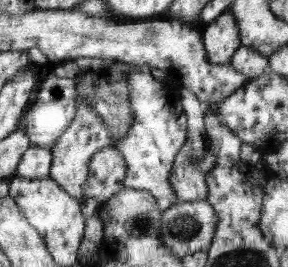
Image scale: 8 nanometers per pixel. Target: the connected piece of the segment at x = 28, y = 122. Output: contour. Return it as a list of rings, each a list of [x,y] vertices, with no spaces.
[[[53,72],[47,78],[37,92],[37,100],[29,108],[22,119],[21,127],[25,129],[30,138],[31,146],[53,149],[57,139],[63,135],[67,127],[72,124],[77,112],[78,100],[76,99],[78,80],[71,78],[59,78]]]

